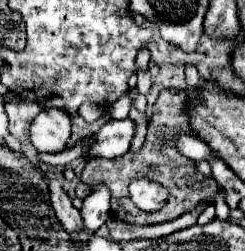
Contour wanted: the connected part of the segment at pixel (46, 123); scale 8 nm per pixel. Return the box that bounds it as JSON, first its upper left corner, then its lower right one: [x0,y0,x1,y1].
[30,107,72,153]

